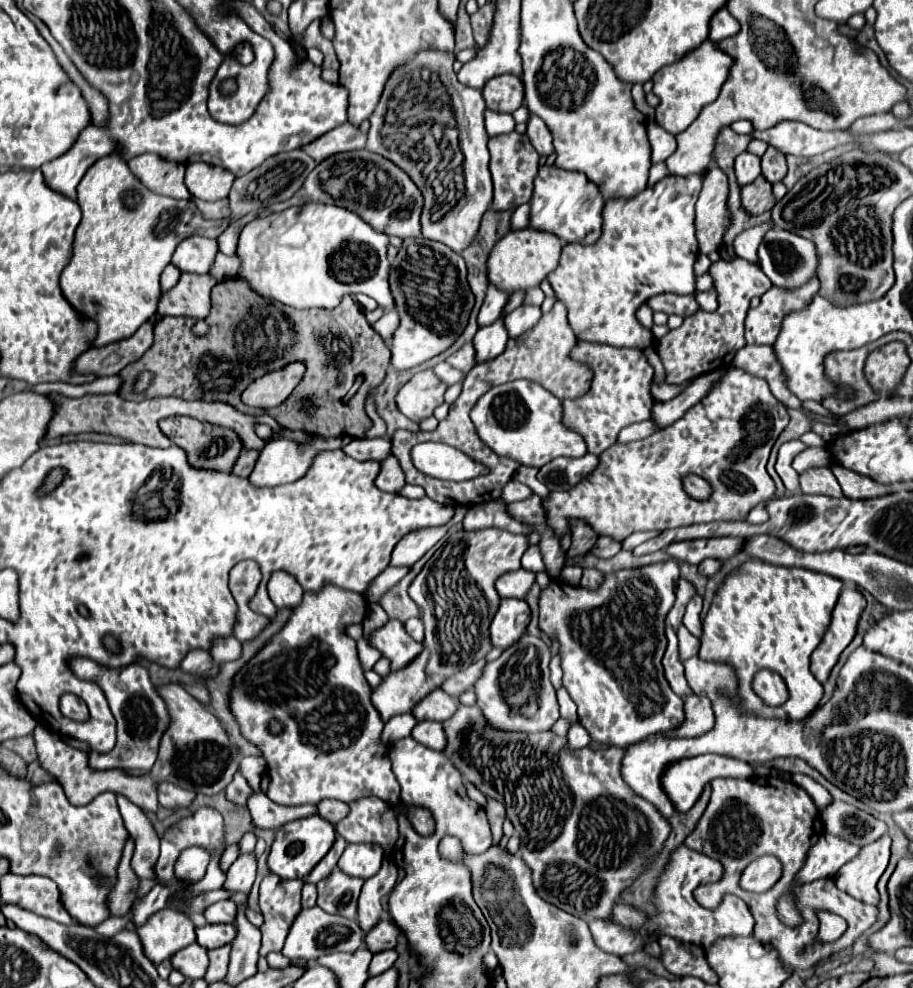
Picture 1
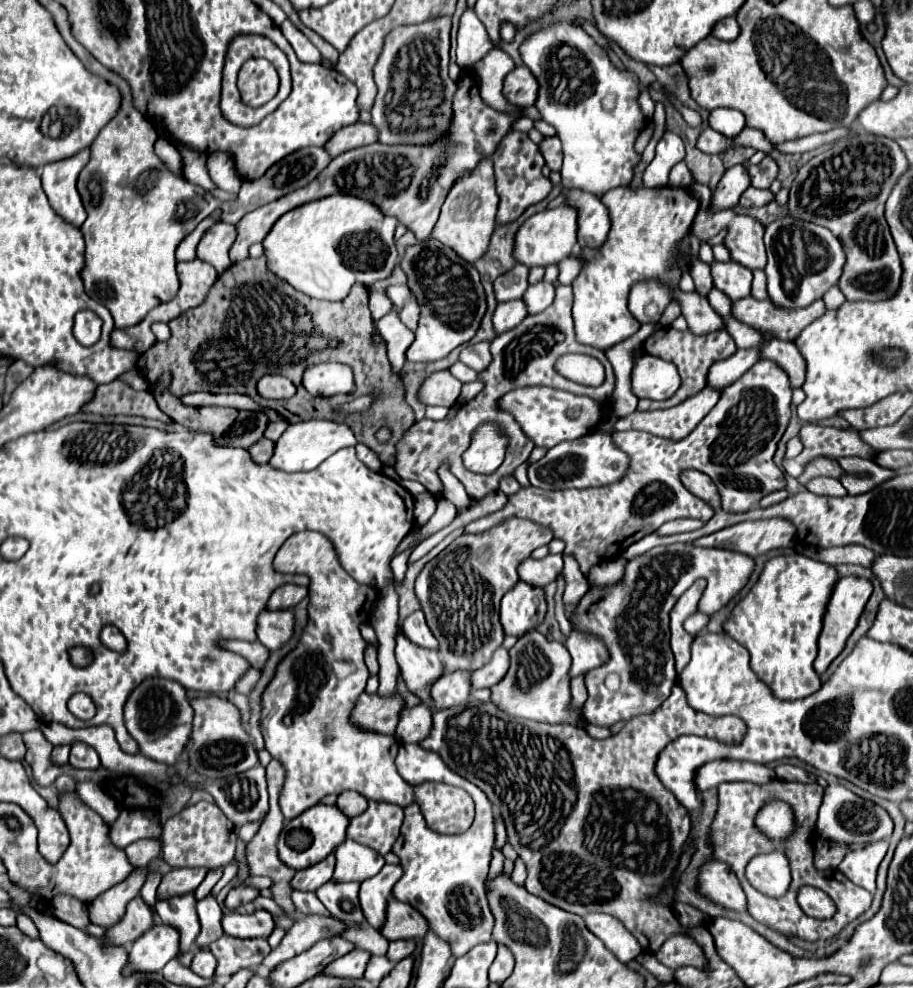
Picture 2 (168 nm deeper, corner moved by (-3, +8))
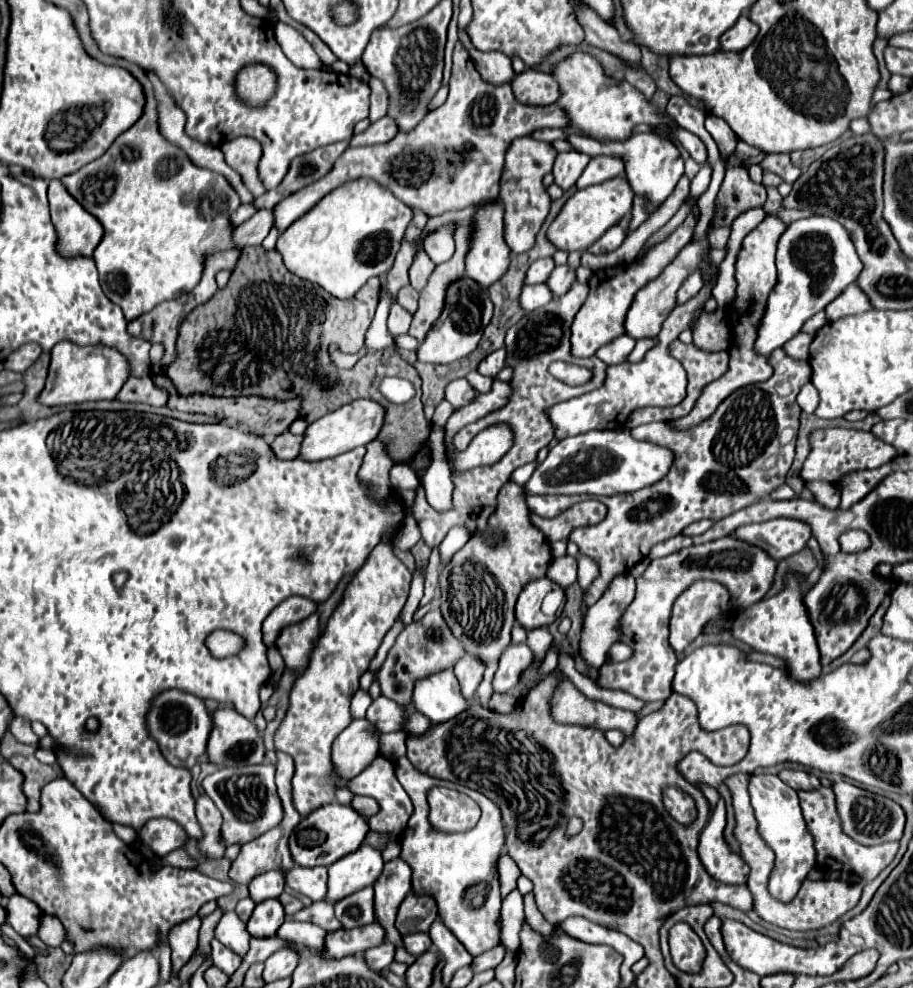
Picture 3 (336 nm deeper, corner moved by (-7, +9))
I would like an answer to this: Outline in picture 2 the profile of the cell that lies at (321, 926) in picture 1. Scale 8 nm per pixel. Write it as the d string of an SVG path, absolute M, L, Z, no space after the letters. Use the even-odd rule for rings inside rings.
M314 914L312 916L302 916L286 932L284 940L268 954L268 958L264 958L262 966L270 972L280 962L284 962L288 958L294 958L294 956L302 954L304 950L312 948L318 940L340 936L342 930L346 930L346 926L340 920L324 918L324 916L314 916Z

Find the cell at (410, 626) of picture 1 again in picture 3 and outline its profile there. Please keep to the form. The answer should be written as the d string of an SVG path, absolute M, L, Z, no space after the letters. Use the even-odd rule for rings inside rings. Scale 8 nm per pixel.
M432 607L420 621L410 623L404 627L404 631L398 635L394 647L390 649L378 679L382 687L382 695L392 697L394 701L400 703L410 703L412 701L412 685L416 677L426 677L428 673L436 673L440 669L454 667L454 663L464 655L464 649L460 649L460 641L456 641L444 623L440 609Z

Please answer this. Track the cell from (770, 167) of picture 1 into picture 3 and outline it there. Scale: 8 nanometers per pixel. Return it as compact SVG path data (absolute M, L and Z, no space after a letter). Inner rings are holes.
M728 167L716 201L720 199L728 201L728 217L720 217L722 221L716 221L716 227L730 225L736 215L750 207L762 207L766 201L766 187L754 183L746 167Z

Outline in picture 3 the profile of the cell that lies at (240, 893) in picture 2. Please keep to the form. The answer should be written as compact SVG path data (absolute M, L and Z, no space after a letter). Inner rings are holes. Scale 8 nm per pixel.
M268 871L268 873L262 873L258 877L254 877L248 885L248 891L250 891L250 899L254 903L262 903L266 899L272 899L272 897L278 897L284 889L284 873L282 871Z

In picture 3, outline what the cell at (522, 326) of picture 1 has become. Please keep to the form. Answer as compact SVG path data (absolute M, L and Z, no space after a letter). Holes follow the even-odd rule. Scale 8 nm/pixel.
M562 265L562 267L556 267L552 271L552 275L548 277L546 285L552 291L554 299L558 299L558 297L562 297L570 289L572 281L574 281L574 271L570 271L566 265Z

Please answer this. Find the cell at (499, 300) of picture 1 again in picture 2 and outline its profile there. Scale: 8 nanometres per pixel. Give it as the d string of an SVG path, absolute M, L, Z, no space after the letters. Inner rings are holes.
M518 264L508 274L496 278L496 282L494 282L496 300L498 302L508 302L508 300L522 298L526 288L528 288L528 274L530 274L530 268Z

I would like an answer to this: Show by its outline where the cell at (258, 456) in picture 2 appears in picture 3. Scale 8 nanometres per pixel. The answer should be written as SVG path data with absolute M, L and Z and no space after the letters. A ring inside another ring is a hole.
M282 433L278 435L272 443L270 443L274 455L278 459L294 459L298 449L300 449L300 435L292 435L292 433Z

